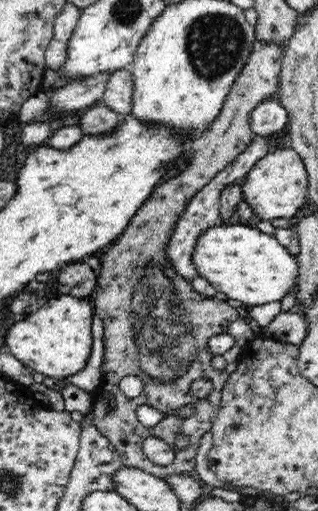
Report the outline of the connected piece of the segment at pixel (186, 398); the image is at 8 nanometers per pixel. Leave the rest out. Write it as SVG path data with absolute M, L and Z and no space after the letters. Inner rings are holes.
M257 36L254 38L247 62L239 71L238 77L233 81L229 94L221 105L219 115L209 124L203 134L192 140L191 148L195 152L193 152L193 159L187 170L176 178L162 183L153 194L153 198L139 210L139 214L135 214L135 218L131 220L127 230L123 231L123 236L114 240L105 254L100 254L98 281L90 299L94 314L102 320L104 326L104 360L102 383L95 393L96 401L91 410L92 425L111 441L116 453L121 457L122 464L127 468L139 469L164 479L169 478L169 476L183 475L184 472L191 472L195 469L199 438L206 430L212 428L217 413L223 406L221 394L227 376L225 376L225 372L215 372L215 367L213 368L211 363L214 354L209 351L208 342L216 334L227 333L230 324L239 318L239 312L237 308L231 307L227 301L197 292L189 279L181 279L181 275L175 271L173 263L167 262L170 259L166 249L173 232L175 232L175 226L177 226L180 216L185 212L185 208L189 206L189 202L223 170L226 170L225 168L229 164L233 164L241 154L244 154L252 146L255 134L251 129L250 116L255 110L255 106L276 97L279 90L279 74L281 66L283 66L284 51L283 45L275 40L263 41ZM125 376L137 376L144 382L144 390L141 396L129 400L125 394L121 394L119 384L121 384L121 378L125 378ZM203 378L211 382L213 392L206 399L199 401L190 393L191 384L195 380L203 380ZM189 403L192 403L196 408L191 417L186 419L175 417L175 415L167 415L166 418L161 417ZM177 436L185 436L187 445L179 447ZM149 437L160 438L173 448L175 460L171 464L167 466L156 465L147 458L142 444L143 440Z

